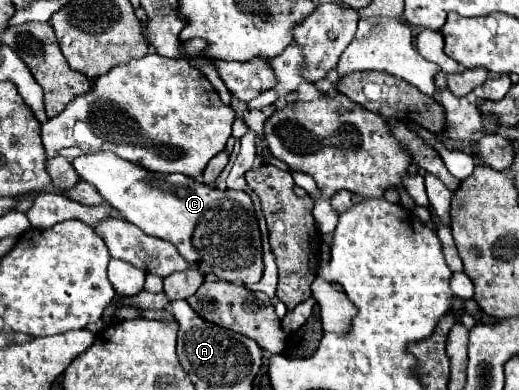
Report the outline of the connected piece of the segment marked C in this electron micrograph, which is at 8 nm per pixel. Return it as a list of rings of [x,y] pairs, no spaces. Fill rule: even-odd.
[[[113,152],[85,154],[71,164],[81,180],[93,184],[127,222],[139,226],[149,236],[175,244],[179,254],[197,270],[213,272],[229,282],[255,284],[261,280],[261,232],[247,192],[221,192],[213,186],[193,182],[193,178],[183,174],[151,172]]]

